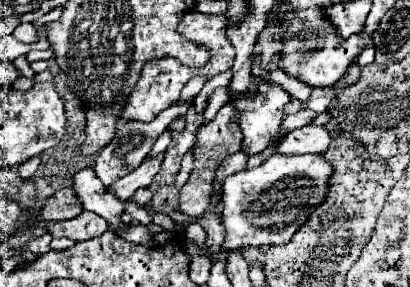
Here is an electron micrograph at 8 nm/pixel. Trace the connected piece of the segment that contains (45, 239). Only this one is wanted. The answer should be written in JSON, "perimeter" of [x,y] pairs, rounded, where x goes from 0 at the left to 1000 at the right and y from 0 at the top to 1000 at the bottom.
{"perimeter":[[[120,812],[107,815],[102,826],[90,829],[85,836],[76,836],[68,843],[66,857],[68,868],[85,882],[90,892],[105,889],[107,882],[115,882],[124,864],[122,864],[122,847],[120,843],[120,822],[112,822]]]}

